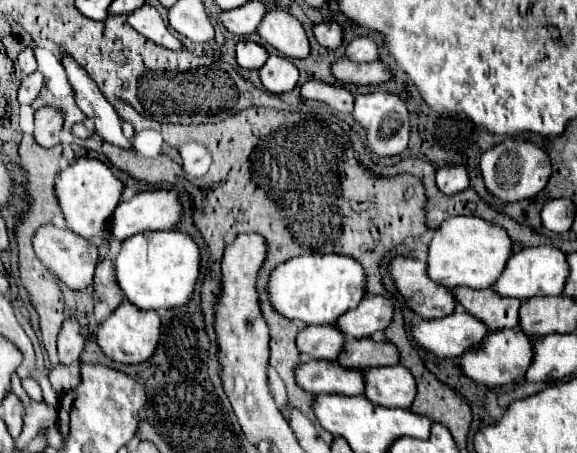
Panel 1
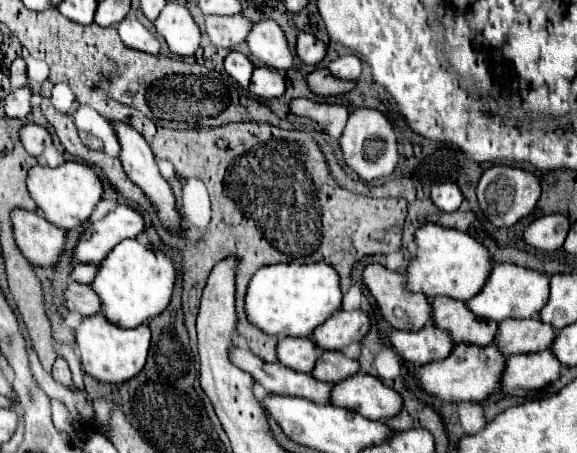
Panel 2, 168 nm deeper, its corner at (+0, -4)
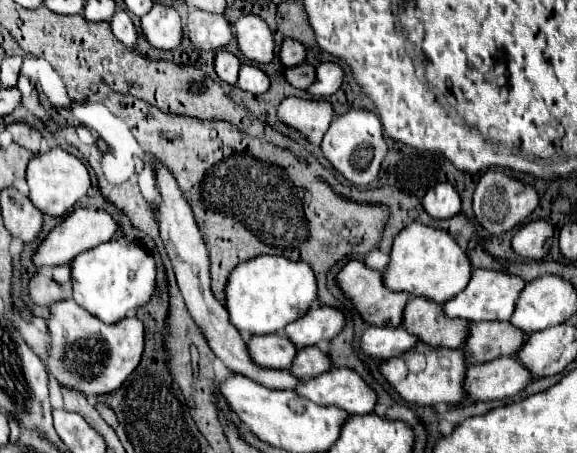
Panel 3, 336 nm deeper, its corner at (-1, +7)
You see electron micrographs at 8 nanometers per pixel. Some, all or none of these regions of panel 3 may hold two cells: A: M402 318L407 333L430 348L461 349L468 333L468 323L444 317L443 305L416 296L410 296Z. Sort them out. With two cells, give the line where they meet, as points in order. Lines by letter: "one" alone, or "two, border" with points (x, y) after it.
A: one

